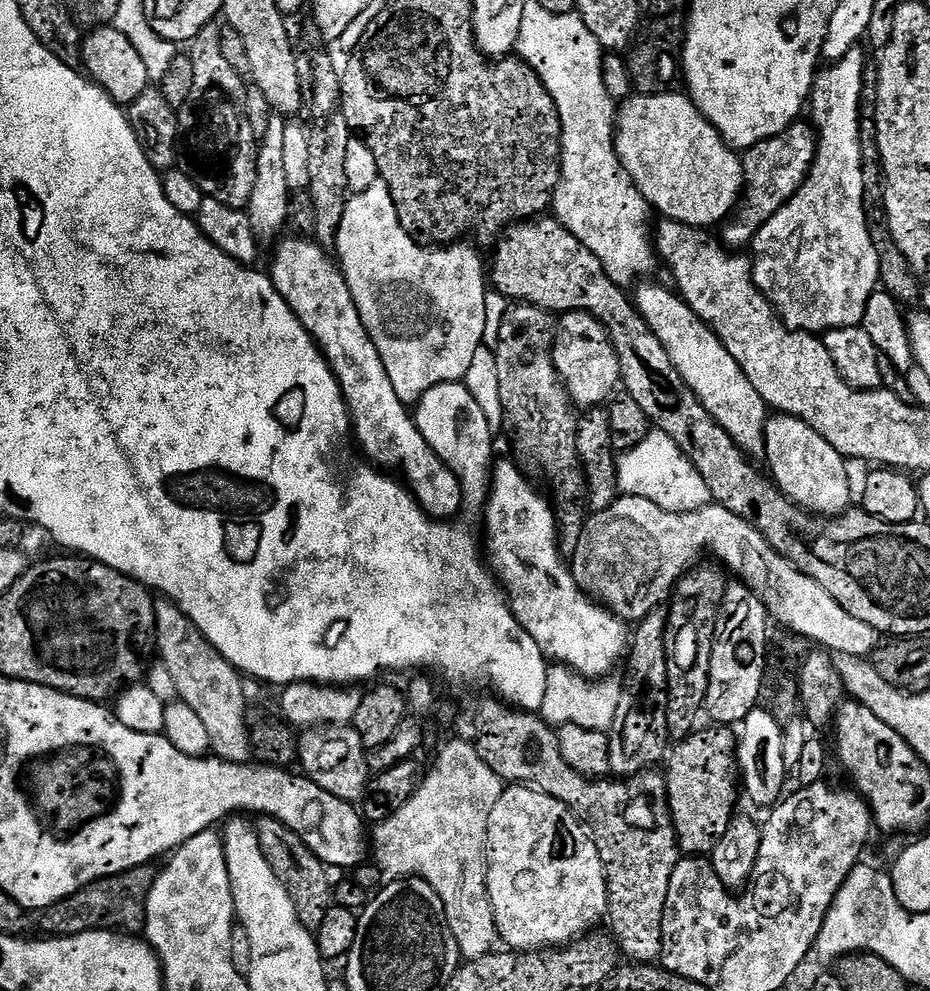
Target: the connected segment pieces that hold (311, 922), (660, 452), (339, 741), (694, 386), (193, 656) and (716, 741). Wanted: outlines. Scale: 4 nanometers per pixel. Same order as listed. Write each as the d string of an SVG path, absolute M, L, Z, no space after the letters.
M260 816L257 821L254 829L258 846L262 850L266 862L270 862L270 870L274 870L274 874L280 879L282 886L286 886L286 890L290 894L290 902L294 902L296 913L300 921L304 923L304 927L315 930L329 910L329 869L308 849L306 842L302 842L302 838L298 838L298 834L294 834L294 830L290 830L273 816Z
M659 430L649 431L634 447L627 449L616 461L616 482L626 496L637 496L671 512L693 512L713 503L710 490L698 470L682 454L680 447Z
M326 724L301 731L298 736L298 764L304 767L301 768L303 775L322 786L322 790L334 794L334 798L349 802L363 801L370 773L366 749L355 728L343 724Z
M640 288L634 292L634 303L640 316L654 330L658 342L670 354L670 362L687 384L689 390L702 402L702 406L715 418L718 426L734 438L734 442L749 458L764 456L764 426L770 415L764 399L750 386L750 378L734 362L730 350L712 330L700 321L690 306L675 291L664 288Z
M164 598L155 605L156 648L160 651L159 663L170 672L177 686L179 703L190 706L210 734L211 751L219 759L232 764L243 764L254 756L249 725L244 725L244 700L241 673L192 625L190 618L171 600Z
M728 726L709 727L701 727L684 737L675 745L676 749L671 749L666 760L668 809L681 853L688 858L707 857L718 846L737 811L736 788L738 792L742 784L737 733Z

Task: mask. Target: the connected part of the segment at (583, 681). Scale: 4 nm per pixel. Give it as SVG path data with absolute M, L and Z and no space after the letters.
M552 666L548 669L548 677L546 678L546 698L542 698L540 700L540 707L538 709L538 715L541 720L545 720L549 724L549 726L559 726L561 724L573 724L574 726L582 726L586 730L590 730L591 732L602 732L608 730L612 727L612 723L614 722L614 718L616 716L621 715L622 712L622 702L620 706L620 698L622 699L622 684L616 680L612 680L613 678L596 678L589 679L589 677L581 676L580 673L572 671L570 668L565 668L563 666Z

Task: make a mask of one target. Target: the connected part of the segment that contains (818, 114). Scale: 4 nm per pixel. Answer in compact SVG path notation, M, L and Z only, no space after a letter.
M860 46L854 47L841 60L817 71L810 97L810 123L816 133L816 157L812 168L800 189L758 229L750 245L752 281L771 302L784 325L795 328L797 332L823 334L835 328L863 325L866 306L878 291L878 250L870 238L868 219L863 209L863 154L859 126L866 59L862 49Z

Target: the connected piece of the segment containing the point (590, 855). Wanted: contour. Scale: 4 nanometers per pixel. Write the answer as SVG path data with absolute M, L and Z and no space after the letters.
M508 786L500 795L498 806L488 819L488 839L486 841L486 867L488 866L488 884L486 883L486 897L492 904L493 918L496 920L496 931L501 941L505 940L509 949L517 953L533 950L548 950L553 946L564 946L577 938L583 937L593 927L592 919L601 912L608 911L608 883L604 877L604 863L594 846L591 835L586 831L583 823L558 798L539 791L531 786Z

